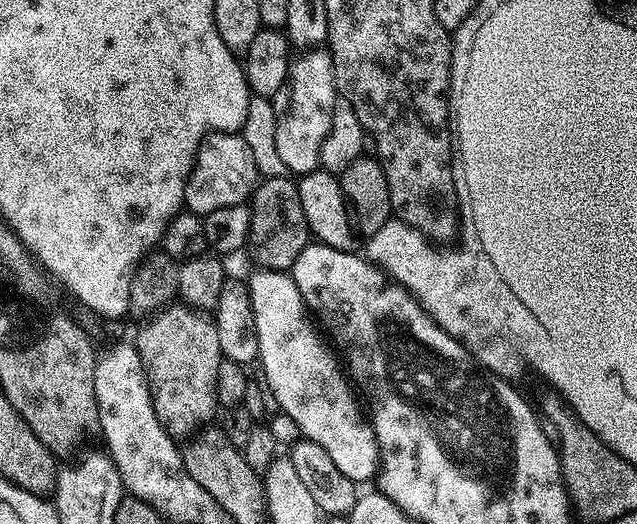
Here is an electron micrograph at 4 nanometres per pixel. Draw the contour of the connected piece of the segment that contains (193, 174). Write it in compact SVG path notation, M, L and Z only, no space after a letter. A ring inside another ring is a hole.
M240 132L208 133L197 149L197 158L185 184L184 208L190 213L204 215L219 211L219 207L246 204L258 181L255 160Z

